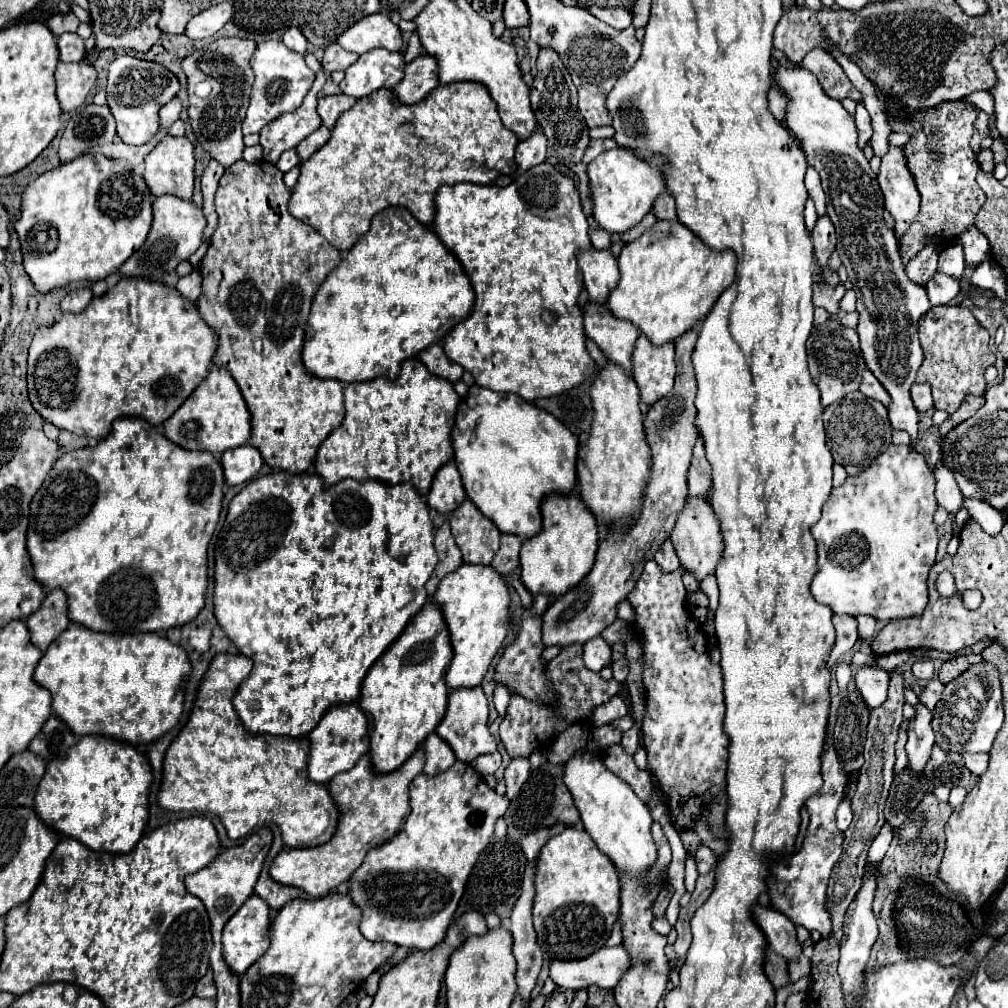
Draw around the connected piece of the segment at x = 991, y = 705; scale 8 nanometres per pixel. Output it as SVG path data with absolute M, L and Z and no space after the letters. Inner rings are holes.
M971 665L965 673L945 685L945 691L933 711L933 731L935 745L945 751L963 753L981 753L989 751L997 731L1003 725L1003 703L1001 703L1001 685L997 673L985 665Z

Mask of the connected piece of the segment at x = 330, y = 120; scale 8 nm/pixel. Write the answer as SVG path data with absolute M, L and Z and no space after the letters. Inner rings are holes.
M339 93L339 95L331 95L331 97L321 97L319 105L317 105L317 111L319 111L321 119L323 119L323 125L333 129L333 125L339 121L341 113L351 109L355 103L357 103L355 97Z

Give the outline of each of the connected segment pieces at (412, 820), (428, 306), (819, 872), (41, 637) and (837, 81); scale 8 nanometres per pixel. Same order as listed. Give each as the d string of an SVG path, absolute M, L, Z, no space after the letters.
M455 761L451 769L439 775L425 775L421 773L411 781L409 789L411 813L397 835L371 849L363 861L363 865L351 877L351 899L361 907L361 933L369 941L389 941L397 945L407 945L411 949L427 951L443 941L445 931L451 923L451 917L459 905L459 899L465 891L465 883L473 865L477 863L479 855L489 847L495 823L507 811L507 797L497 795L485 779L463 761Z
M387 207L381 213L377 213L371 221L371 229L347 251L343 253L343 259L339 263L339 267L335 267L329 277L325 279L325 283L319 287L319 293L315 295L315 301L311 305L311 315L309 315L309 323L307 323L307 331L305 331L305 345L303 345L303 365L307 367L307 371L315 377L321 379L339 379L345 383L353 383L353 381L371 381L377 377L387 377L387 379L395 379L399 375L401 363L405 359L417 357L425 347L443 341L443 335L447 335L447 331L451 331L459 321L465 321L471 315L471 305L475 303L475 291L471 289L471 281L469 277L463 273L463 267L459 265L457 257L445 249L443 241L439 239L439 235L415 221L415 217L411 217L411 213L403 207Z
M829 739L825 743L825 751L821 759L823 759L823 769L821 769L823 787L817 795L809 797L809 801L805 803L811 815L811 823L807 829L807 837L803 841L803 849L797 851L797 855L793 855L791 859L773 865L773 873L769 875L767 885L775 909L783 911L795 925L803 925L809 931L817 929L823 937L831 937L833 925L831 925L831 913L827 909L827 881L831 877L833 865L841 855L841 843L843 843L843 833L835 827L835 809L839 801L845 797L845 787L849 777L841 769L839 757L831 747Z
M51 589L41 607L27 619L31 641L41 651L47 651L51 641L55 641L55 637L59 637L67 625L67 595L63 589Z
M813 49L811 53L807 53L807 59L803 59L801 69L811 71L819 79L819 85L823 87L823 91L833 99L841 101L841 99L849 97L857 103L863 99L863 95L847 79L841 65L825 49Z

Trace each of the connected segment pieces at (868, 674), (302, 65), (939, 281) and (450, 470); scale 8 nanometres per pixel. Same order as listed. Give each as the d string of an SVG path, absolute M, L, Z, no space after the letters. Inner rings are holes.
M861 667L853 675L853 681L855 681L855 687L861 693L863 701L871 709L879 707L887 699L887 683L889 683L887 671L879 669L879 667Z
M281 41L259 43L251 59L251 67L255 71L255 83L251 91L251 103L247 109L247 117L243 121L243 135L259 133L261 127L277 119L277 115L285 111L295 111L315 81L315 73L307 67L303 55L289 51Z
M935 273L925 287L927 287L927 293L929 293L931 305L947 305L953 297L959 295L961 281L953 275Z
M449 461L437 471L431 491L427 495L427 503L429 507L441 513L451 513L463 503L463 499L465 499L465 489L461 483L461 475L457 471L457 465Z

